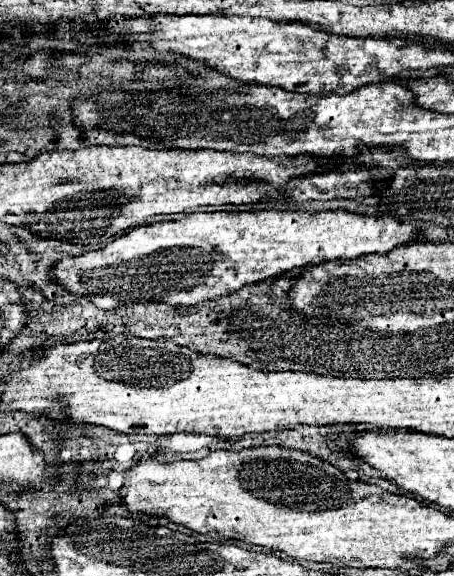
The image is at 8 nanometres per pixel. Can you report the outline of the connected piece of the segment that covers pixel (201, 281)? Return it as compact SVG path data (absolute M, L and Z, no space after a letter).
M241 211L241 213L193 213L183 217L181 221L163 221L163 223L153 223L147 227L135 227L129 233L117 237L113 243L109 243L105 249L101 251L93 251L87 255L79 255L79 257L71 257L65 255L59 265L55 269L51 269L51 275L59 279L59 283L71 291L77 293L81 297L87 297L93 305L97 305L99 309L115 309L119 305L125 303L139 303L139 301L161 301L161 303L191 303L191 305L199 305L205 299L215 299L219 295L227 295L231 291L239 291L243 285L249 283L257 283L263 281L267 277L275 277L293 269L303 269L307 265L315 265L315 263L325 263L325 261L333 261L333 259L357 259L361 255L369 255L369 253L389 253L391 249L399 247L399 245L411 245L413 241L417 241L419 235L419 227L413 223L401 223L395 221L393 217L371 217L371 215L359 215L359 213L351 213L351 211L315 211L315 213L307 213L307 211Z

